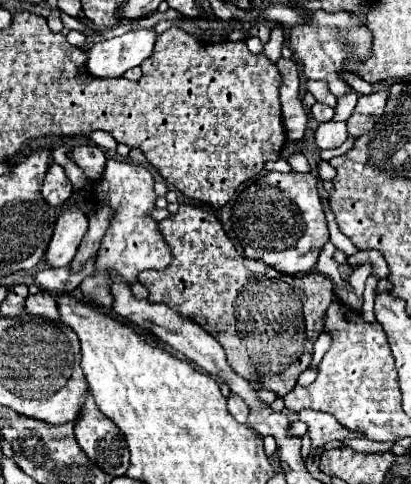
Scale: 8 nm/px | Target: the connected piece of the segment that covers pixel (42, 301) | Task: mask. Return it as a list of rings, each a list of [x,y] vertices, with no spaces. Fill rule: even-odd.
[[[40,291],[36,295],[28,295],[26,303],[24,303],[24,309],[30,313],[30,315],[40,315],[40,317],[48,317],[52,321],[56,321],[60,315],[58,315],[58,309],[56,309],[56,301],[52,299],[52,295]]]

